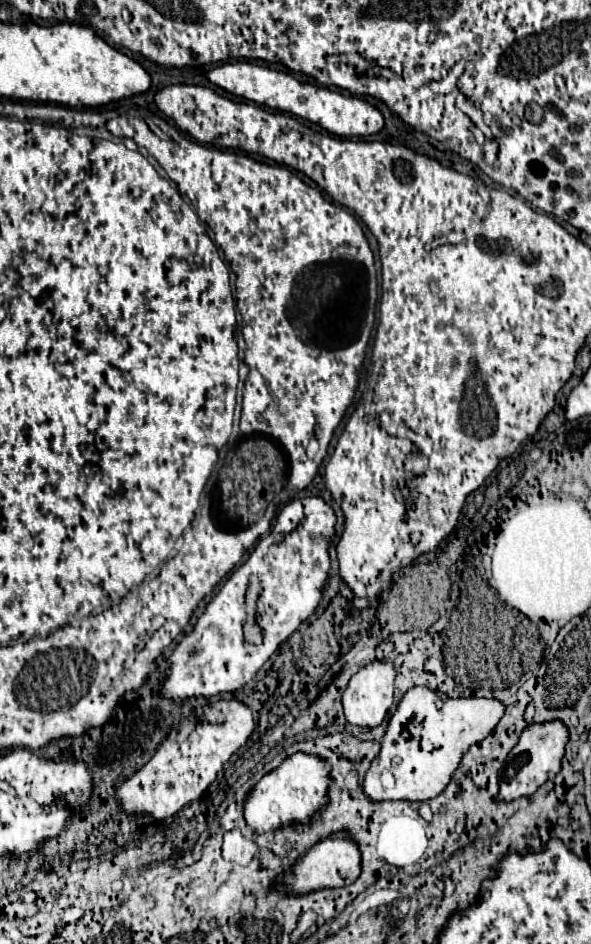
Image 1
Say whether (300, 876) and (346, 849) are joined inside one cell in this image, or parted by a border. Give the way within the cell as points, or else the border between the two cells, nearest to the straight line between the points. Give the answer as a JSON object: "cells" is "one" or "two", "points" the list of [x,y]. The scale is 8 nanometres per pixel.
{"cells":"one","points":[[321,858]]}

